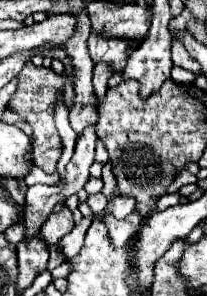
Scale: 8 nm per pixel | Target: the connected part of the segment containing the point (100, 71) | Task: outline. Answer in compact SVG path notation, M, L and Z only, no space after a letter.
M100 62L95 65L92 82L99 104L103 101L107 92L107 80L114 74L114 72L115 70L113 70L113 67L110 64Z

